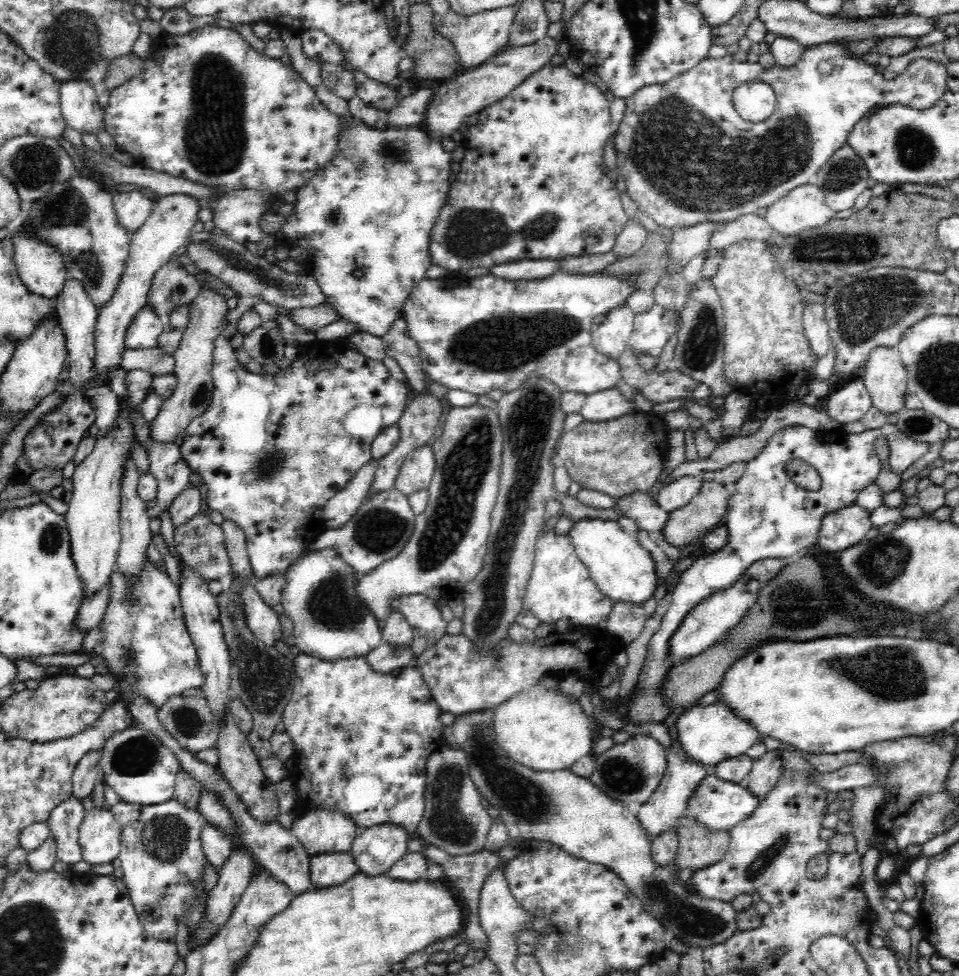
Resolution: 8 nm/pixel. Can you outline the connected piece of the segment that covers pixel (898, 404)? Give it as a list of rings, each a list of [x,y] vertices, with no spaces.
[[[898,347],[874,348],[866,360],[861,380],[874,408],[888,415],[904,409],[907,370]]]

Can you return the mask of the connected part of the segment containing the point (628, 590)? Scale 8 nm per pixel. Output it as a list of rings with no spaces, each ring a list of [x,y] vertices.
[[[600,517],[578,520],[569,532],[578,559],[585,564],[595,585],[614,603],[643,605],[656,588],[656,571],[650,553],[642,548],[636,533],[626,533],[617,522]]]

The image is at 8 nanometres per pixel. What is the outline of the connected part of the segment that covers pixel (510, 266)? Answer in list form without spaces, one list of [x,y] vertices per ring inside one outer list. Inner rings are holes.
[[[556,259],[522,260],[490,267],[490,274],[506,280],[534,280],[546,278],[554,272],[559,272],[559,262]]]

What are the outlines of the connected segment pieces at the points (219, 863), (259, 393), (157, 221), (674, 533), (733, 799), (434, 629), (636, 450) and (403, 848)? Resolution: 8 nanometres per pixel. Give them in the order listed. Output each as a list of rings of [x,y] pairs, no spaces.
[[[203,822],[201,828],[201,839],[207,860],[216,869],[219,876],[222,867],[233,853],[232,843],[218,827],[206,822]]]
[[[222,331],[214,338],[214,350],[212,352],[213,361],[211,375],[214,379],[214,390],[212,392],[211,403],[207,406],[206,412],[194,417],[187,426],[183,436],[183,443],[180,445],[182,459],[188,463],[190,469],[198,472],[202,480],[208,486],[208,507],[215,512],[221,513],[222,517],[234,520],[234,523],[242,528],[245,533],[248,551],[248,560],[252,567],[254,579],[263,579],[275,574],[284,575],[291,564],[298,560],[306,550],[311,540],[325,532],[325,522],[323,507],[334,498],[337,492],[342,492],[346,484],[356,476],[356,472],[362,466],[373,460],[371,446],[374,439],[389,426],[394,426],[400,420],[408,402],[408,388],[404,383],[390,376],[386,365],[382,361],[370,359],[354,351],[348,344],[339,341],[318,341],[310,345],[303,346],[303,352],[292,361],[290,369],[282,369],[279,376],[263,376],[246,369],[235,357],[230,341],[226,339]]]
[[[177,194],[166,195],[156,200],[152,214],[141,228],[131,234],[129,258],[124,274],[113,297],[98,309],[95,324],[94,371],[106,381],[106,372],[110,368],[121,368],[120,360],[125,346],[125,334],[136,312],[147,304],[147,294],[154,275],[162,266],[175,258],[175,252],[191,236],[192,227],[198,222],[199,206],[192,196]]]
[[[703,482],[700,494],[692,502],[684,508],[668,514],[668,520],[666,520],[666,525],[660,535],[664,537],[666,543],[679,550],[702,541],[704,536],[718,527],[718,524],[723,520],[723,516],[728,512],[730,496],[721,482]]]
[[[706,775],[702,778],[693,794],[690,794],[686,802],[686,811],[690,819],[702,824],[708,831],[728,831],[734,825],[750,818],[754,809],[758,806],[758,799],[746,789],[744,784],[734,784],[734,781],[725,781],[714,775]]]
[[[414,594],[391,601],[390,613],[400,612],[413,630],[412,661],[446,635],[447,624],[428,596]]]
[[[653,412],[628,413],[607,421],[582,421],[562,434],[556,452],[556,461],[564,466],[572,482],[581,488],[594,490],[612,499],[620,499],[634,492],[648,491],[656,482],[667,461],[667,435],[665,421]]]
[[[386,823],[358,833],[349,850],[360,873],[384,875],[408,853],[410,835],[401,826]]]

